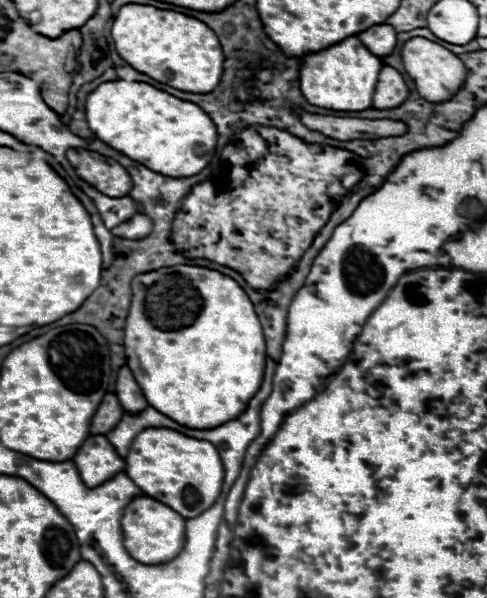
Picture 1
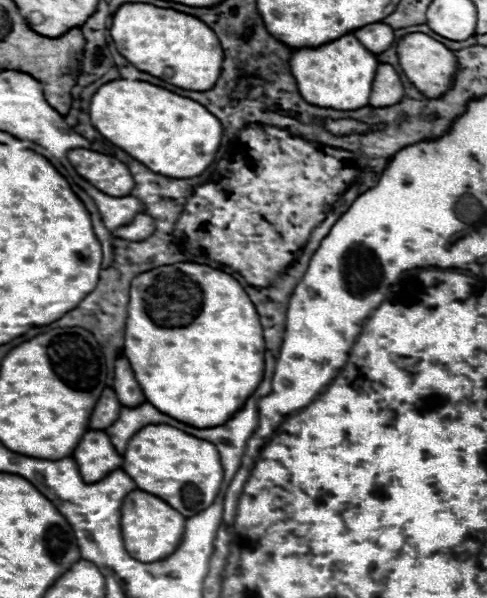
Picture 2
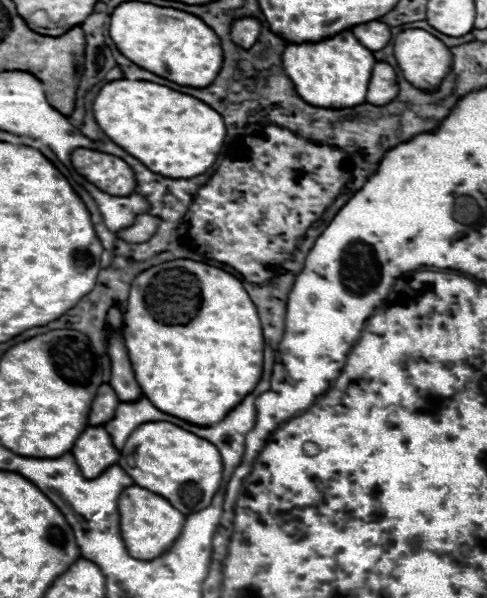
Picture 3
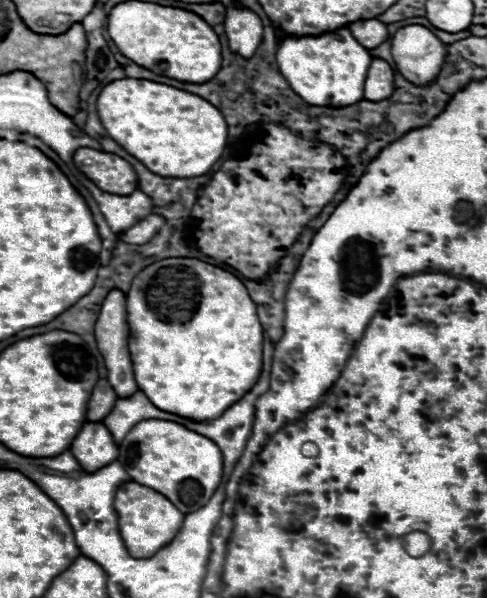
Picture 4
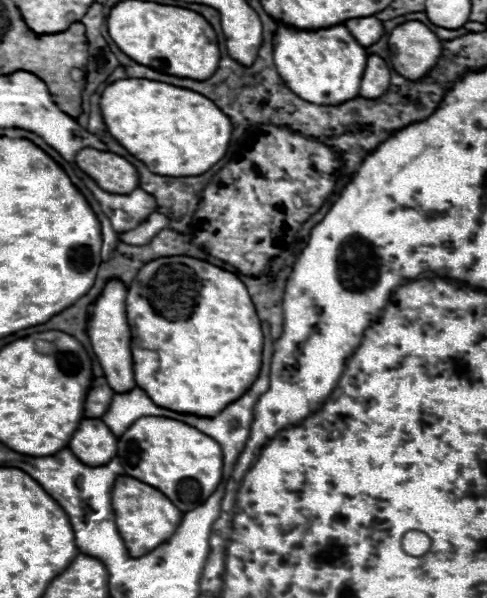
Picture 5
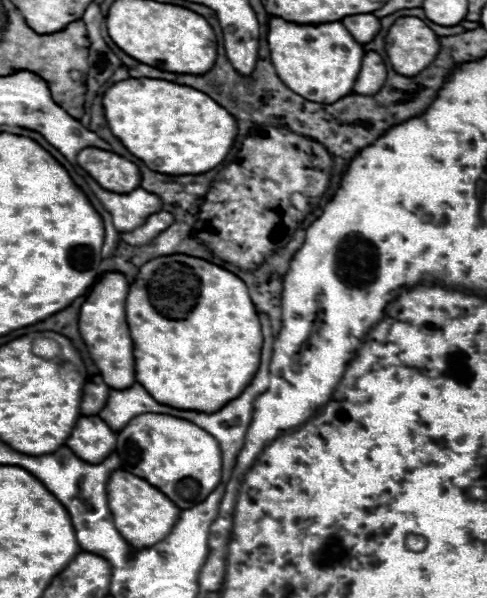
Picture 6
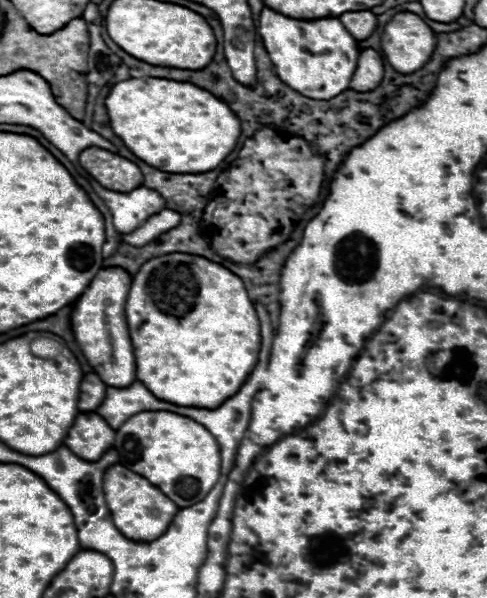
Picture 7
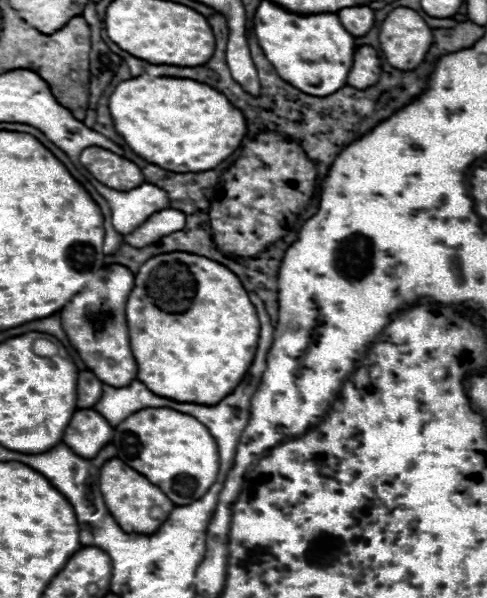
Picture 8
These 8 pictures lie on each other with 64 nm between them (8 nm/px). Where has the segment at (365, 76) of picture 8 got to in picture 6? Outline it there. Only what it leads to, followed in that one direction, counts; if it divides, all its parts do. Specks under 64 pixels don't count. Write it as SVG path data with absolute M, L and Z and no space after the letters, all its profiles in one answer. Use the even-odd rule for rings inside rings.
M370 50L362 58L362 68L354 82L354 90L360 94L376 94L376 90L380 90L380 86L384 84L384 78L386 78L384 60L380 54Z

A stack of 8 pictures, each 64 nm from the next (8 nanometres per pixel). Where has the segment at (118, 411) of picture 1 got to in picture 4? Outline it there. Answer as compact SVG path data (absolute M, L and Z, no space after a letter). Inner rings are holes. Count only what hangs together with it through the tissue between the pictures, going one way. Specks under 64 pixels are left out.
M98 380L96 386L94 386L94 390L92 390L92 396L90 396L90 400L88 400L86 418L88 418L90 422L100 422L100 420L104 420L104 418L110 414L110 410L112 410L112 406L114 406L116 398L118 398L118 396L116 396L116 392L112 390L112 386L110 386L106 380Z

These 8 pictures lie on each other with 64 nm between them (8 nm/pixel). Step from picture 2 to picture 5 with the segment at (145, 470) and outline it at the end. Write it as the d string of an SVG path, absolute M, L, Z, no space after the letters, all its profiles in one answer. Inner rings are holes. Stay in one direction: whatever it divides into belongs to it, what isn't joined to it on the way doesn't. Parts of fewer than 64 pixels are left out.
M152 416L138 418L138 422L134 422L118 438L118 456L122 458L122 466L124 466L124 472L128 476L154 486L156 490L166 494L176 504L176 508L182 512L204 504L222 480L222 450L220 450L218 442L212 440L210 436L206 436L204 432L184 424L184 422L164 418L164 416L160 416L160 418L152 418Z

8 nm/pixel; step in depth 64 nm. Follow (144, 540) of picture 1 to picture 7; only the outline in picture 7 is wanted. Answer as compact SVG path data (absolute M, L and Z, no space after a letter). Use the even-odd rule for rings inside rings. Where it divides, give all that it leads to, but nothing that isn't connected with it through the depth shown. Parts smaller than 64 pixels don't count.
M112 464L106 468L102 490L116 528L132 540L156 540L168 528L178 510L178 506L174 506L166 494L160 494L160 490L156 490L156 486L152 486L146 478L140 478L140 474L128 470L122 464Z

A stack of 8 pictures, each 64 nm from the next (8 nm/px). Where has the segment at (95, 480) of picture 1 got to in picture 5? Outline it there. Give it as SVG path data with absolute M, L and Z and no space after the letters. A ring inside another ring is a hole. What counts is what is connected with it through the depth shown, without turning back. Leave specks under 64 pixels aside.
M84 418L68 448L88 466L102 466L116 456L116 436L100 418Z

